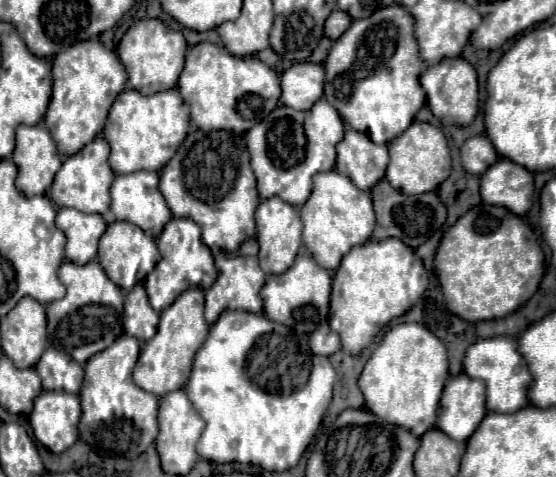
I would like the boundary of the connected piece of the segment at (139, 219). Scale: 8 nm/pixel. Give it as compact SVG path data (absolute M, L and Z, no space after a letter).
M132 172L132 174L122 174L116 176L116 180L112 182L112 206L110 210L114 212L116 220L128 220L140 228L144 228L144 232L148 232L148 236L158 238L164 224L172 218L170 208L166 206L164 196L158 190L158 172Z

